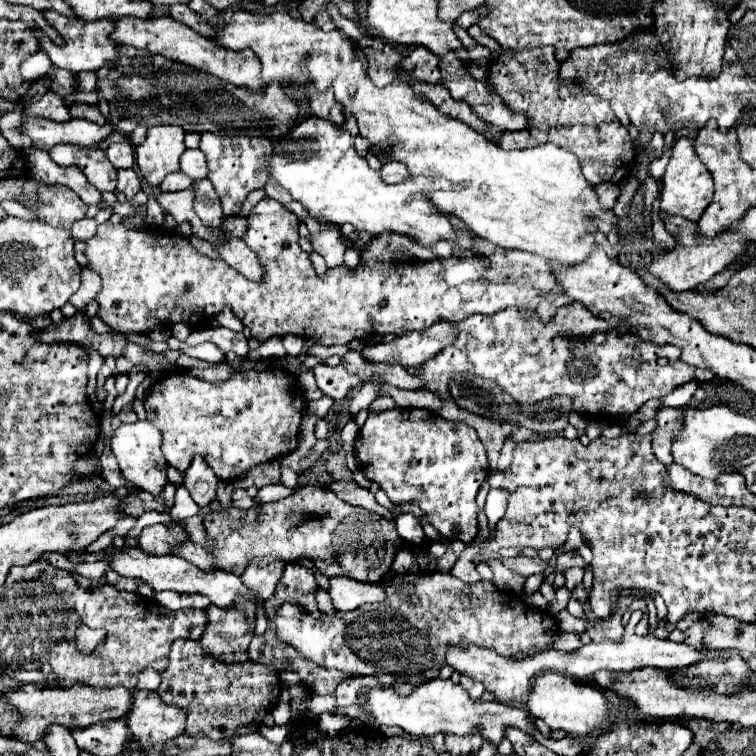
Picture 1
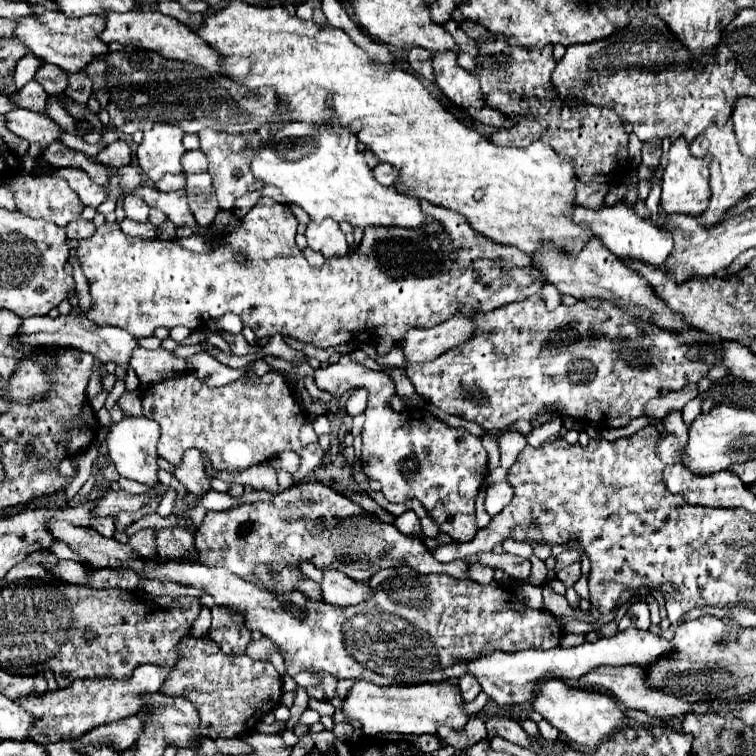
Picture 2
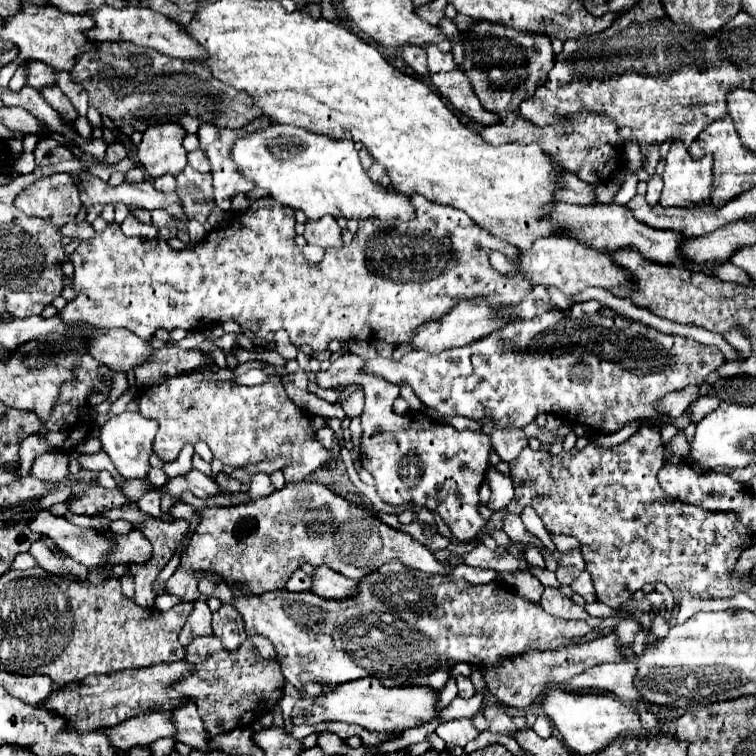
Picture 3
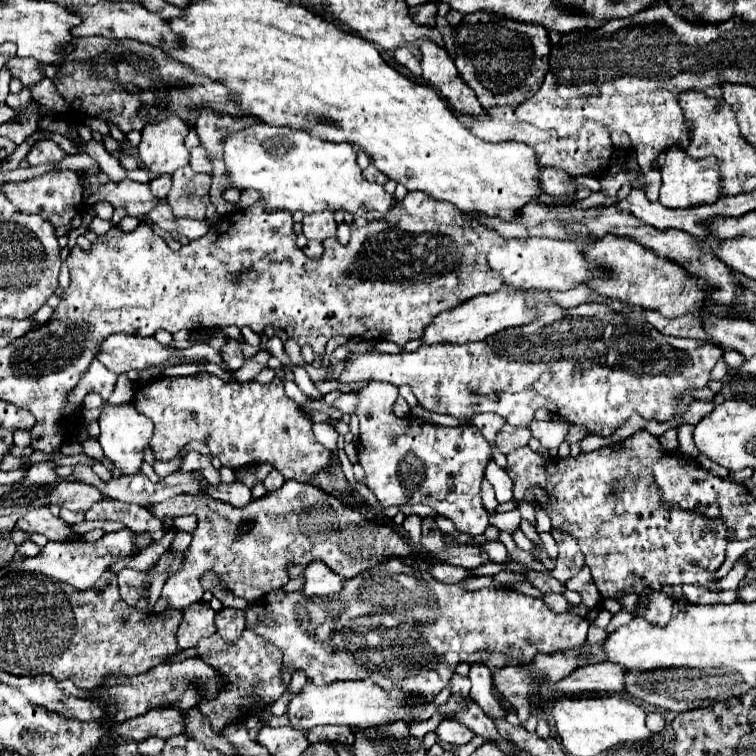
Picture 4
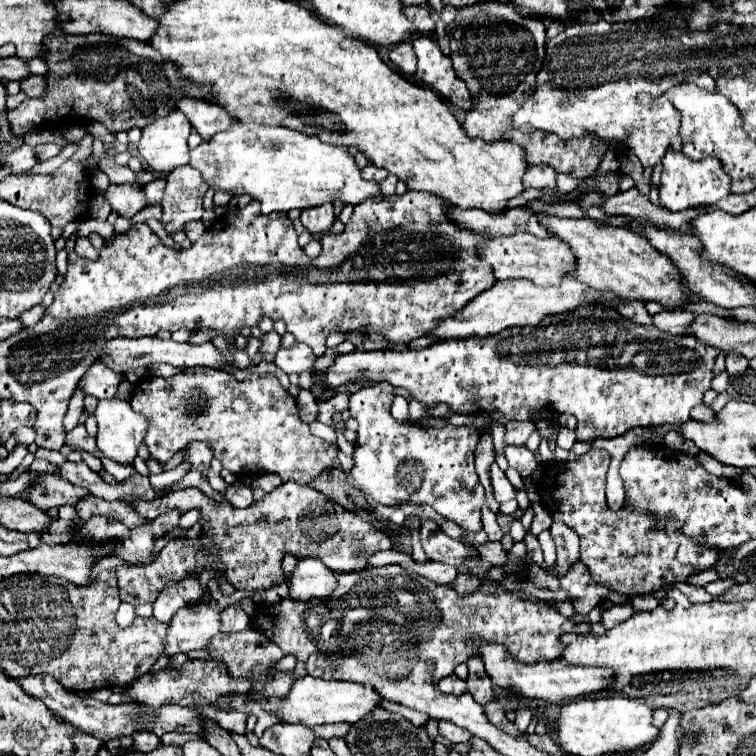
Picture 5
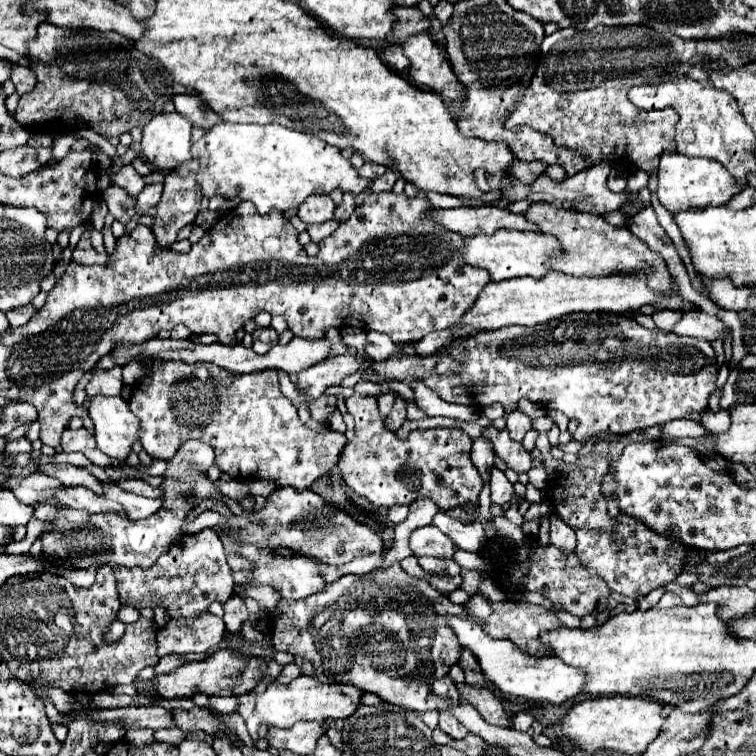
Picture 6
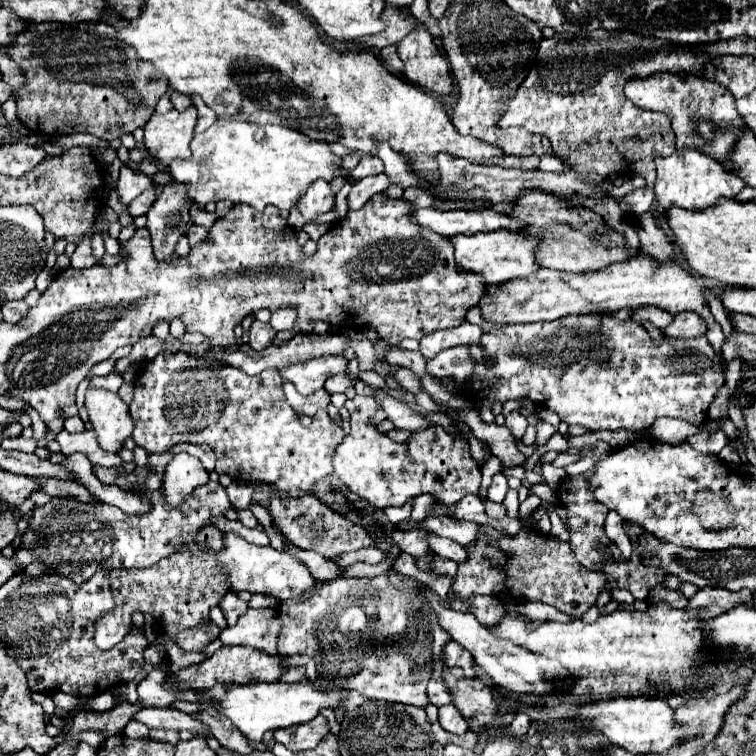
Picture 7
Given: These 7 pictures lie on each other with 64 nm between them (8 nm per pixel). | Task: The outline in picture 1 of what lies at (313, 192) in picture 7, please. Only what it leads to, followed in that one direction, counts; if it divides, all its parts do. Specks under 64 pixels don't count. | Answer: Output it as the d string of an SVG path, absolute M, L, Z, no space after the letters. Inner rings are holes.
M306 216L304 224L308 226L310 234L312 234L312 246L314 250L326 260L328 268L336 268L344 264L344 244L342 244L342 234L338 228L328 226L328 224L320 224L318 220Z

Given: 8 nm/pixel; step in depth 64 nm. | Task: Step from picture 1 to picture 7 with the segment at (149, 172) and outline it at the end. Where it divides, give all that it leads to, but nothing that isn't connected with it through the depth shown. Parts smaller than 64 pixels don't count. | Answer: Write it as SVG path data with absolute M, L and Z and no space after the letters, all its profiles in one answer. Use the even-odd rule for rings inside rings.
M196 108L184 112L170 110L168 114L154 114L144 126L144 146L150 158L168 166L176 158L188 158L190 140L196 126Z

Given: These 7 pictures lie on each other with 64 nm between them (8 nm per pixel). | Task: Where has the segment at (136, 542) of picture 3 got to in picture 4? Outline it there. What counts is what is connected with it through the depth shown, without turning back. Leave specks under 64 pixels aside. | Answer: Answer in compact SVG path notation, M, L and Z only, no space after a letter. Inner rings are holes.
M122 530L114 534L106 534L104 538L96 542L48 542L42 548L42 554L36 558L26 558L22 564L12 564L4 568L2 572L38 572L44 576L50 576L54 580L62 580L78 590L88 590L112 564L116 564L122 558L134 558L136 556L136 544L132 542L132 530Z

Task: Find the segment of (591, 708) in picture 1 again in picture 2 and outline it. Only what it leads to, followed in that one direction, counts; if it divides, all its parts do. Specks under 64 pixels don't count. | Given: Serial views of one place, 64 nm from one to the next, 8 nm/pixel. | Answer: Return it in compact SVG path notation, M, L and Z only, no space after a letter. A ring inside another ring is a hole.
M548 678L546 682L540 684L540 690L532 702L532 708L534 712L542 714L546 722L558 728L570 744L578 744L586 748L596 748L602 740L606 740L616 730L628 724L628 716L616 706L612 696L604 692L572 688L558 678Z

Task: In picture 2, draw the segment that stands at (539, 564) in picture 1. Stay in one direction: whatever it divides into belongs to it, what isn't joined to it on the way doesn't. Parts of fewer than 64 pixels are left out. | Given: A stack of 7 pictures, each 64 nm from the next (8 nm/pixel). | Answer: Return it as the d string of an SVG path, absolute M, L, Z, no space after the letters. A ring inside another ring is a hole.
M484 552L484 554L478 554L478 562L480 564L486 564L486 566L492 566L492 568L500 568L504 570L506 574L518 578L518 580L526 580L530 576L530 560L524 560L520 556L514 556L514 554L496 554L496 552Z

